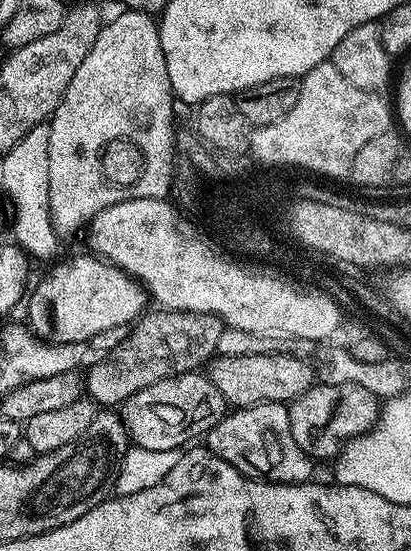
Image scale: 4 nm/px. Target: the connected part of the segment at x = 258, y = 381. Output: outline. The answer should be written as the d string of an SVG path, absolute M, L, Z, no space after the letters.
M254 353L253 356L224 356L217 354L208 360L206 374L209 381L222 393L233 408L249 407L259 403L291 404L314 382L314 367L308 359L287 354Z

